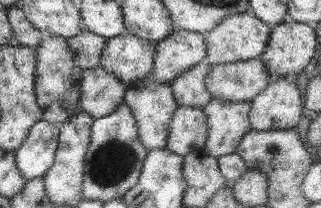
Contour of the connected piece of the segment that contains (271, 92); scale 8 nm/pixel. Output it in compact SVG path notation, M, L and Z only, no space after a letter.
M277 79L269 82L249 103L250 128L258 131L295 127L303 107L297 84Z

